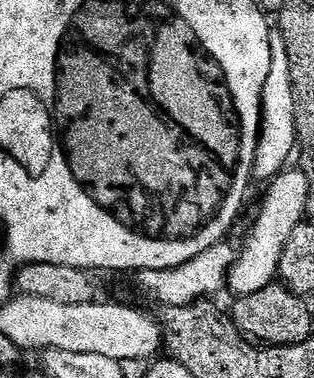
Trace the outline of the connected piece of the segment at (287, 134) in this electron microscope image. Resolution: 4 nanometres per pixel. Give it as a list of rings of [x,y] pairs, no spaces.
[[[276,25],[269,31],[269,50],[272,51],[272,64],[265,79],[264,91],[261,93],[261,127],[254,160],[255,180],[270,181],[283,172],[292,153],[297,150],[297,133],[295,131],[295,99],[291,83],[291,65],[288,51],[284,44],[283,32]]]

